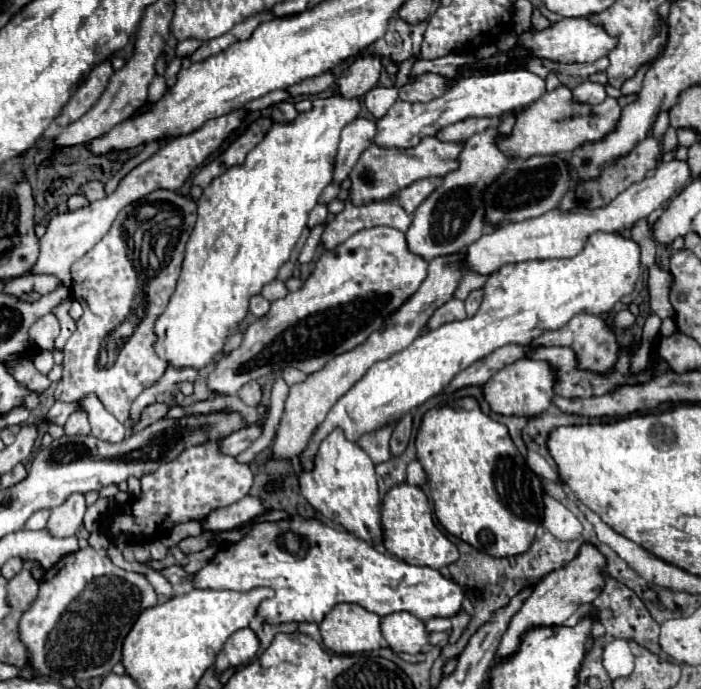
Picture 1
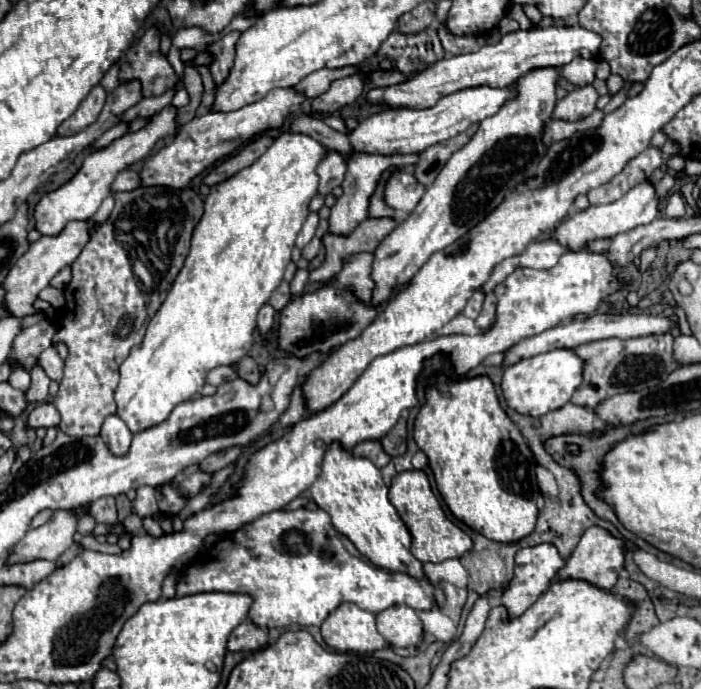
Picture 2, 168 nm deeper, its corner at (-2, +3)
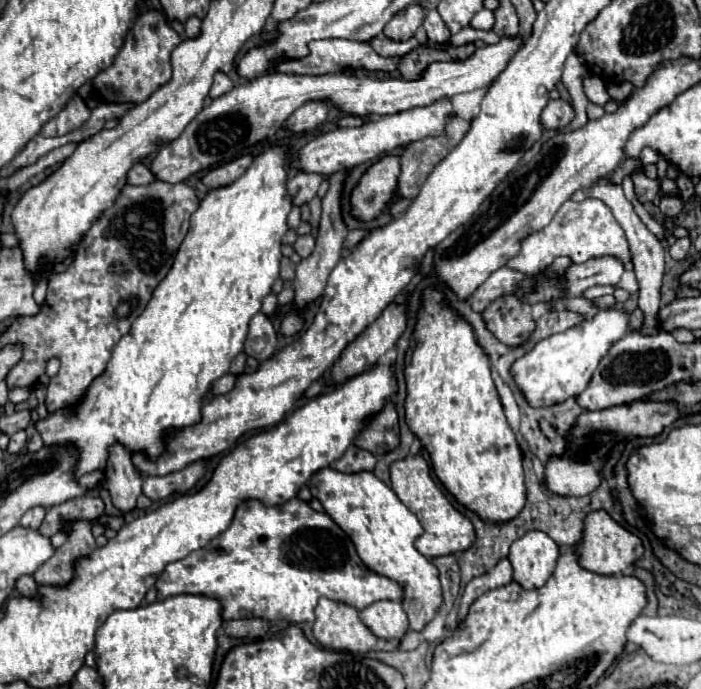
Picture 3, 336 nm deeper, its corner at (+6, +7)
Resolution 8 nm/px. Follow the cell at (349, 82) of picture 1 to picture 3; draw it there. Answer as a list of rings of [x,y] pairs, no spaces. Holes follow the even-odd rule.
[[[307,102],[301,108],[297,108],[291,114],[291,118],[287,118],[285,128],[295,134],[315,130],[327,118],[327,112],[329,112],[329,108],[325,102]]]

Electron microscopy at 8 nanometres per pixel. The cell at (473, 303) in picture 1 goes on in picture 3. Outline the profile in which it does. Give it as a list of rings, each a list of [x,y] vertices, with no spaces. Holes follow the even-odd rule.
[[[501,296],[483,312],[487,328],[507,346],[521,346],[535,330],[531,306],[517,296]]]

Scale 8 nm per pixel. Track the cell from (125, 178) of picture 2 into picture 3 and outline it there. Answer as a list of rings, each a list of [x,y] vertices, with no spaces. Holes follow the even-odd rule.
[[[135,164],[133,168],[131,168],[131,172],[129,172],[129,184],[151,184],[151,182],[155,182],[157,178],[155,178],[155,174],[151,174],[151,170],[149,170],[149,166],[145,166],[145,164]]]

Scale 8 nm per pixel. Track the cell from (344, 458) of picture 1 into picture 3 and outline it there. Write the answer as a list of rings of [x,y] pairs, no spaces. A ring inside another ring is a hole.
[[[323,468],[309,480],[309,490],[323,504],[333,522],[351,536],[361,562],[369,570],[375,570],[375,574],[383,574],[403,586],[401,604],[409,616],[409,628],[421,632],[439,612],[443,590],[439,570],[415,548],[415,540],[423,534],[417,516],[373,472],[343,474]]]

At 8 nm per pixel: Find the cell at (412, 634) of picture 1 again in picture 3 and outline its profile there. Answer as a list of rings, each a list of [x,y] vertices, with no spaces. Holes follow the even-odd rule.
[[[379,600],[359,612],[361,622],[377,636],[385,640],[401,640],[409,628],[407,614],[401,602]]]

